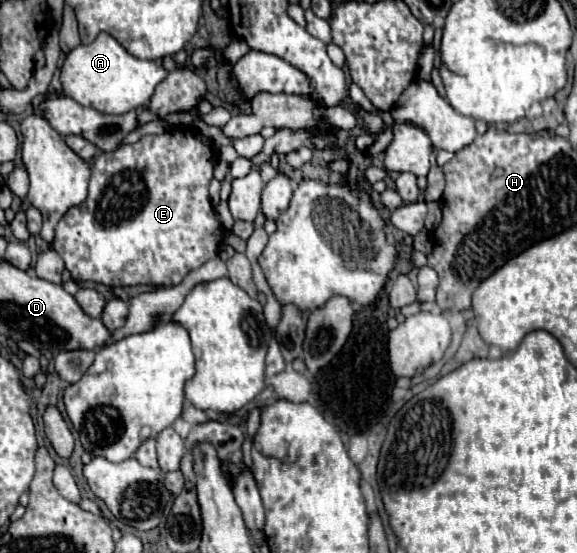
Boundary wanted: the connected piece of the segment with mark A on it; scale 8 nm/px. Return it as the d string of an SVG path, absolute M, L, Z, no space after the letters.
M100 33L92 43L78 45L66 55L60 81L68 97L80 105L90 105L102 113L126 113L150 103L154 89L168 77L162 61L142 61L130 55L112 35Z

